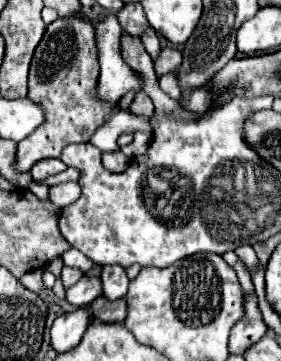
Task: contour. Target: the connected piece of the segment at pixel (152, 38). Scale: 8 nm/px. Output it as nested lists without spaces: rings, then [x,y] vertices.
[[[146,28],[146,32],[144,34],[140,34],[140,40],[142,40],[142,44],[146,46],[146,50],[150,52],[150,56],[154,58],[158,52],[160,52],[160,42],[158,42],[158,34],[156,34],[156,30],[154,28]]]

